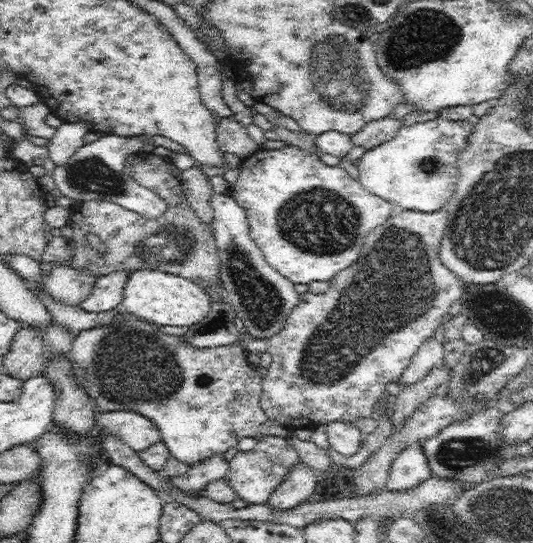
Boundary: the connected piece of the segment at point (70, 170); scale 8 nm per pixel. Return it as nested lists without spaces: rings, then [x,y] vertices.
[[[104,135],[94,143],[83,145],[66,165],[56,166],[52,173],[56,188],[60,190],[62,196],[70,198],[76,204],[90,200],[113,202],[140,214],[144,219],[155,220],[166,213],[166,202],[157,196],[155,191],[138,185],[134,178],[119,175],[130,155],[143,151],[145,145],[152,144],[152,138],[144,135],[134,137]]]

